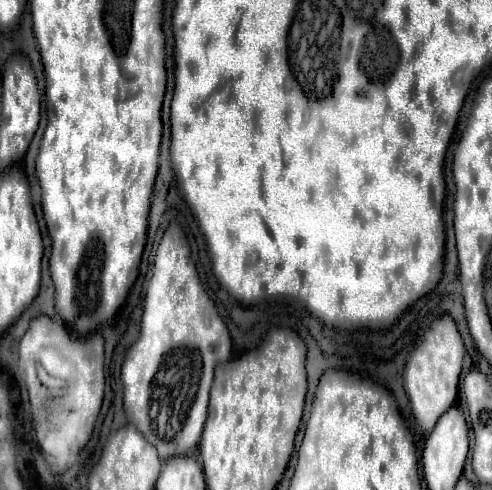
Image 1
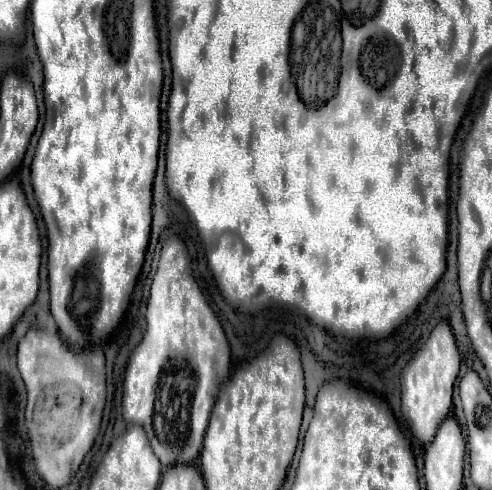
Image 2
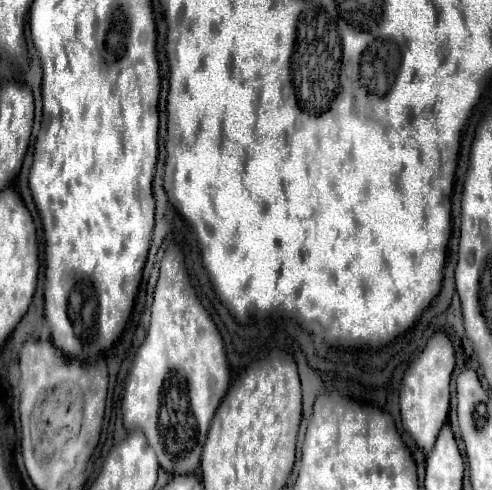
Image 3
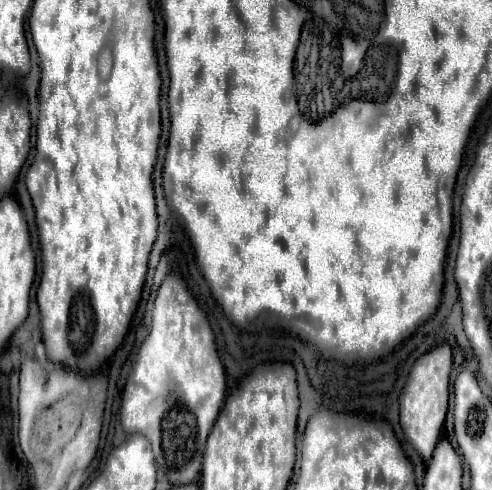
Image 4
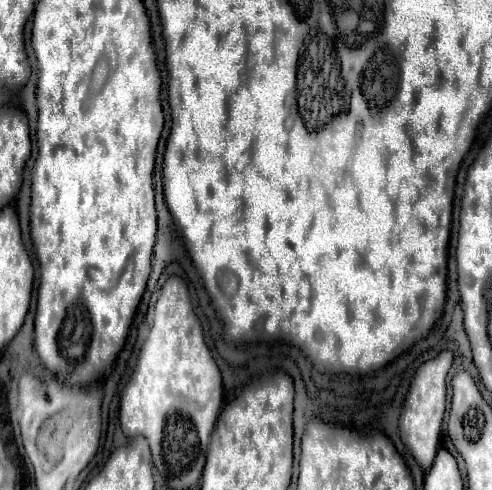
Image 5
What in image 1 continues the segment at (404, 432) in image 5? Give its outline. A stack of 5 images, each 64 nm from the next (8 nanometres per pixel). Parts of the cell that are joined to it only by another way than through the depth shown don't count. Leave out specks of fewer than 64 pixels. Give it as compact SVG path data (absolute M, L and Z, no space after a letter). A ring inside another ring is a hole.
M438 316L424 332L420 344L412 350L412 356L404 368L404 390L412 404L412 414L424 432L430 432L436 420L456 402L458 382L464 362L464 342L452 316Z

